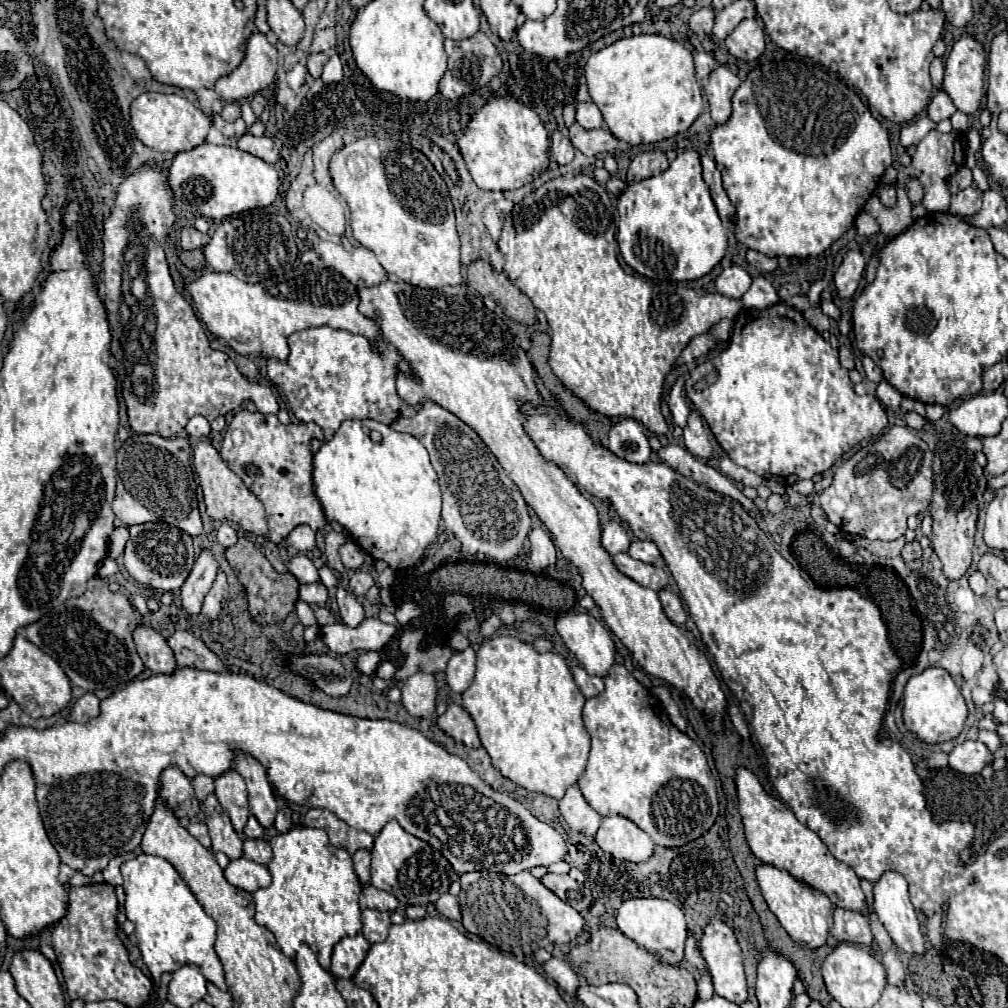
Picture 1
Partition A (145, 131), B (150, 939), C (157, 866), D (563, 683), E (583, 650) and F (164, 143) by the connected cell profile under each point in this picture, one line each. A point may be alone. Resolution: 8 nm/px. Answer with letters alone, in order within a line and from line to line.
A F
B C
D
E

